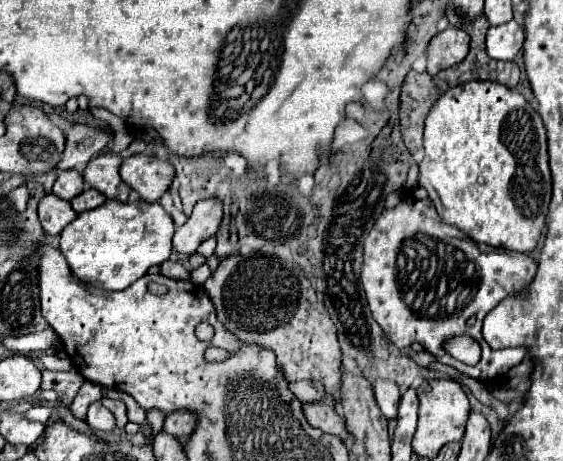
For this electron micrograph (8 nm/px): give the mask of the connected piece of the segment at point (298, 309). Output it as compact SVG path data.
M236 253L220 261L218 269L204 283L204 289L216 307L218 321L242 343L246 345L258 343L260 347L270 349L276 355L276 363L288 381L316 379L324 385L328 397L336 390L340 390L340 347L334 323L330 321L326 307L318 301L312 283L306 279L304 271L294 261L268 257L262 253L254 255Z

